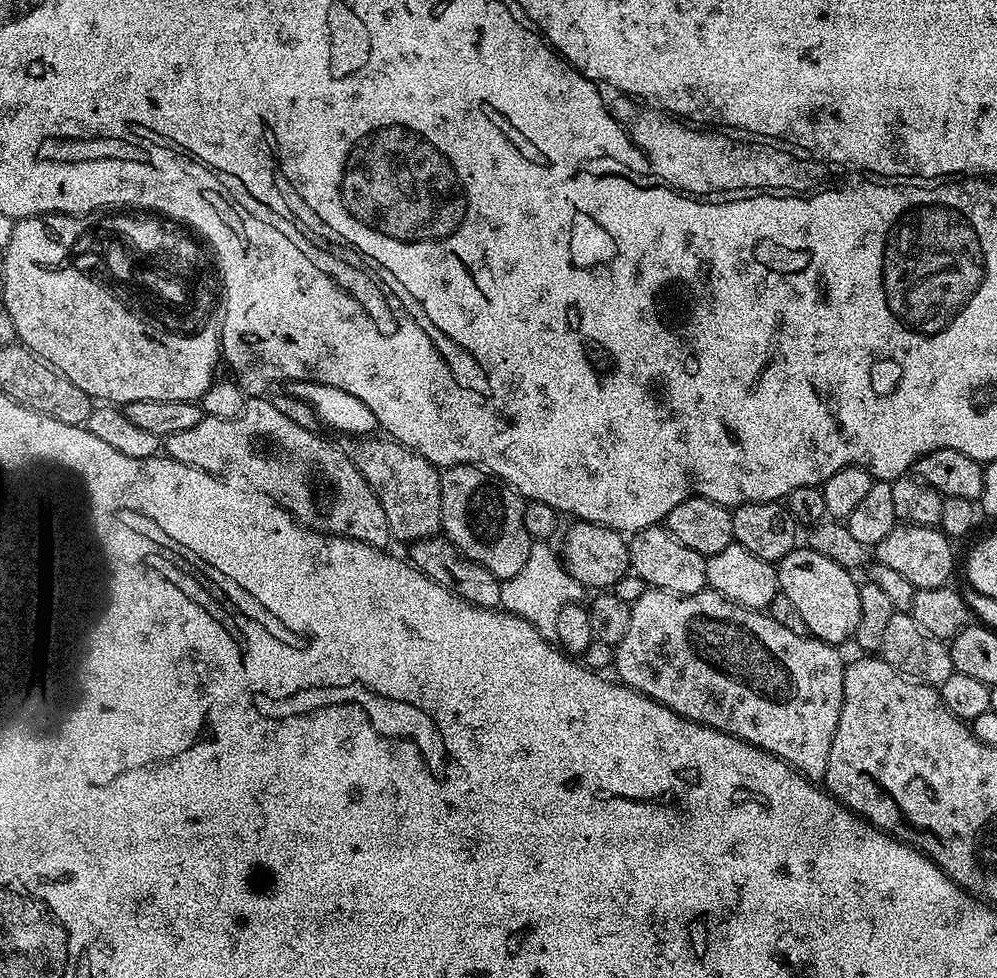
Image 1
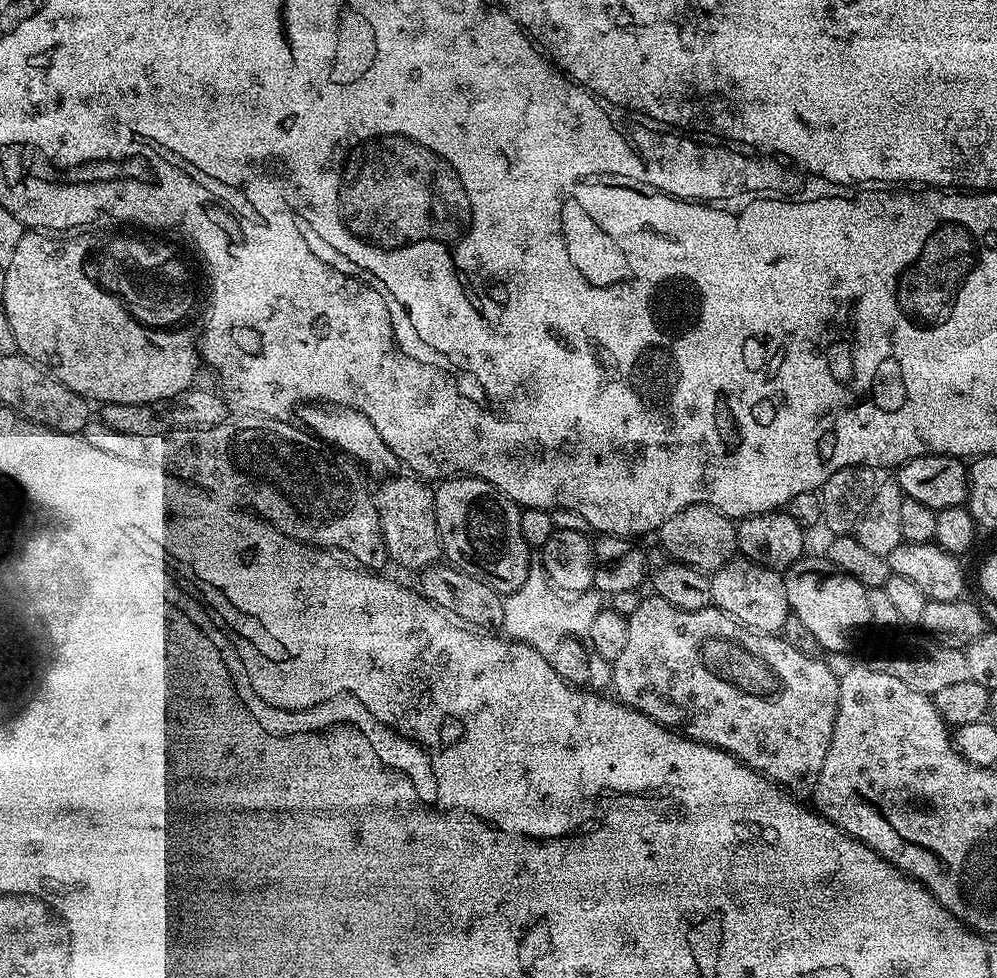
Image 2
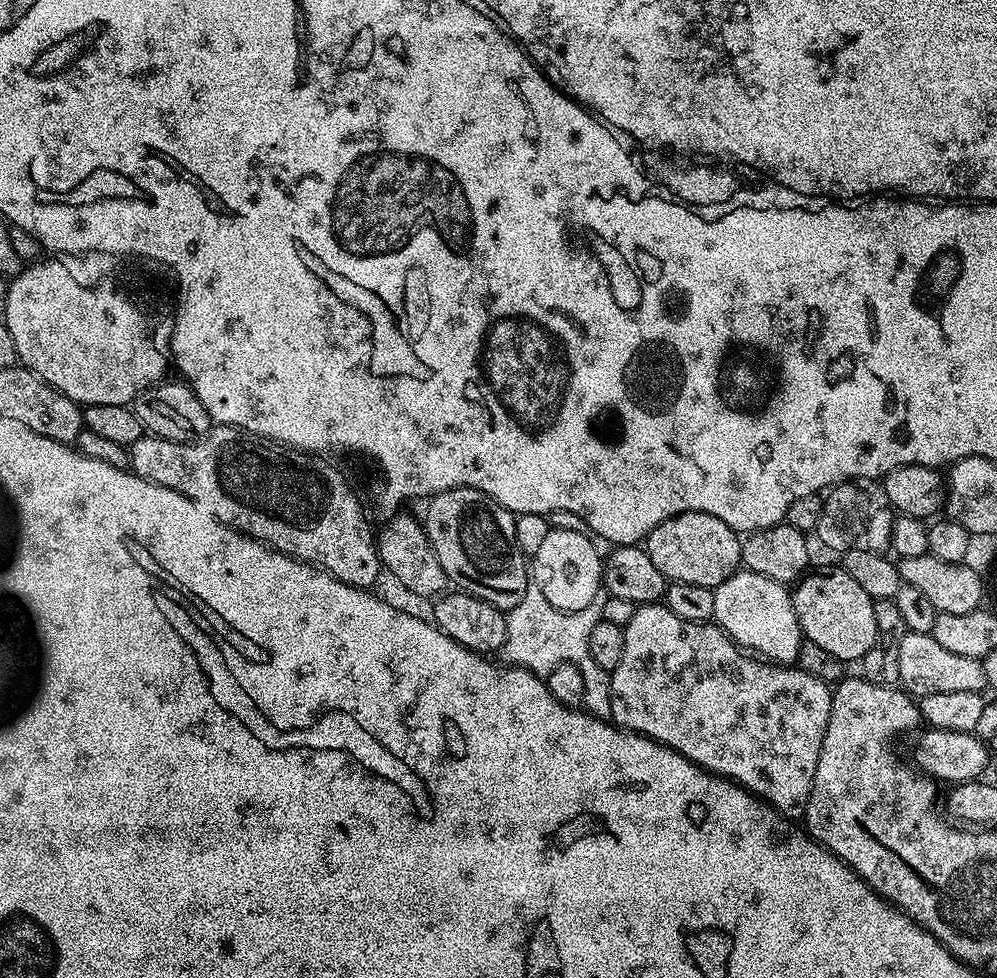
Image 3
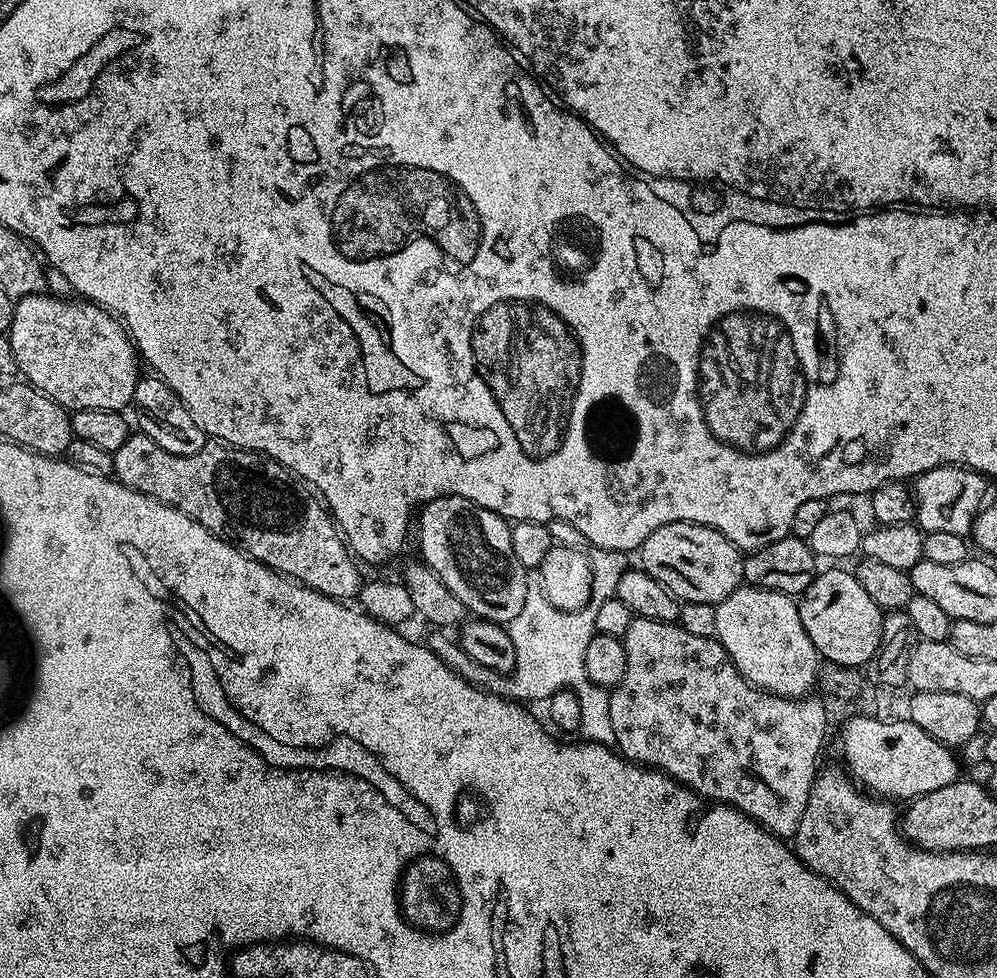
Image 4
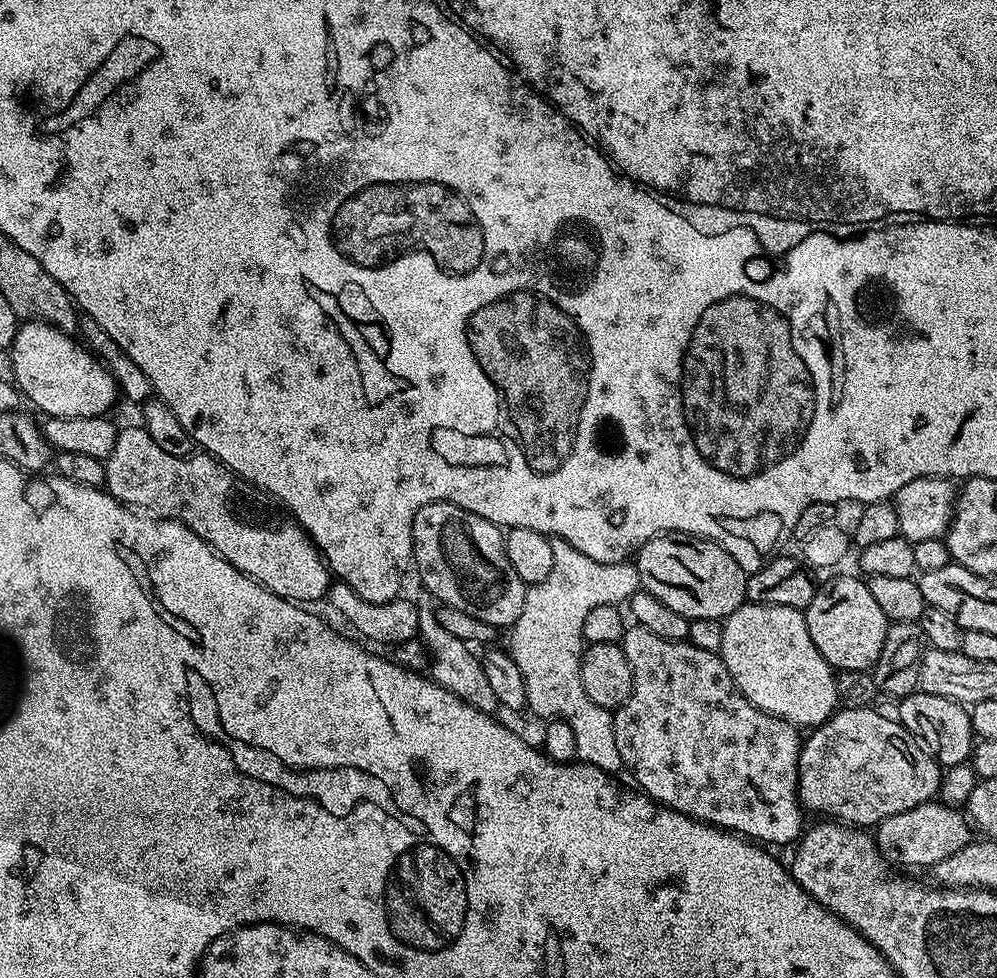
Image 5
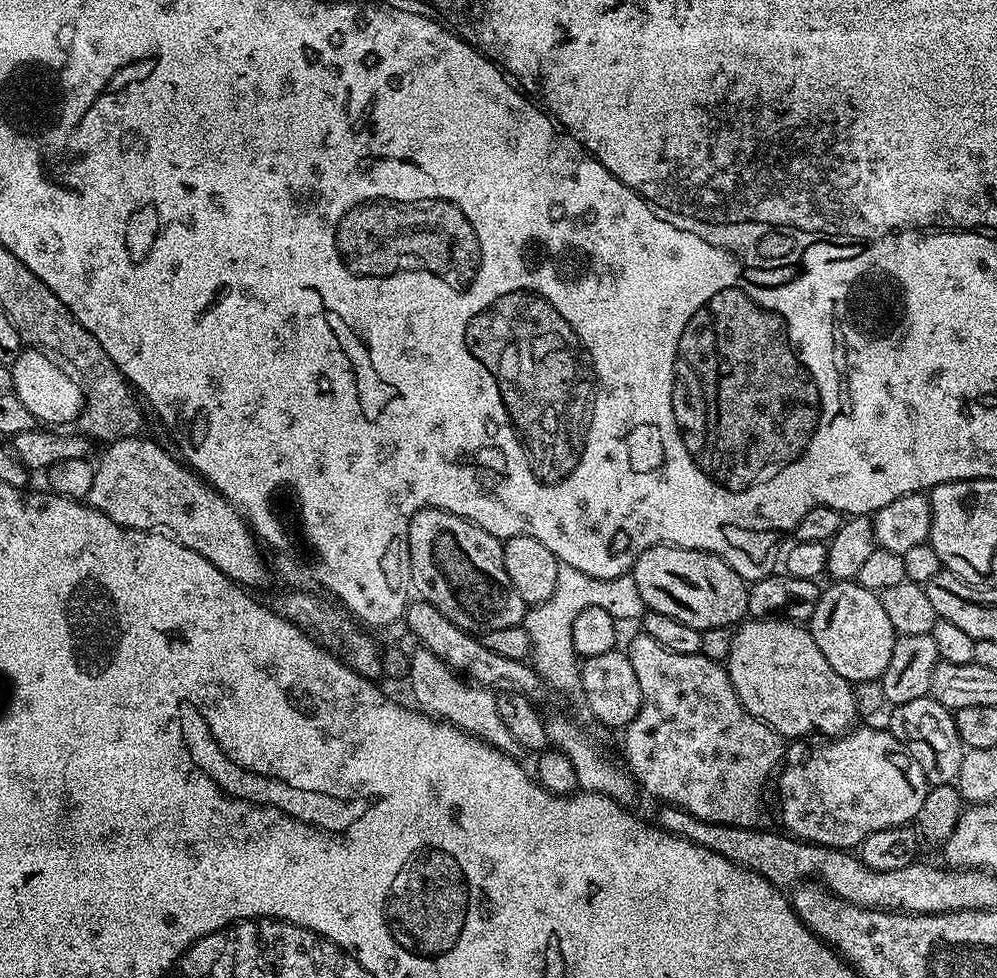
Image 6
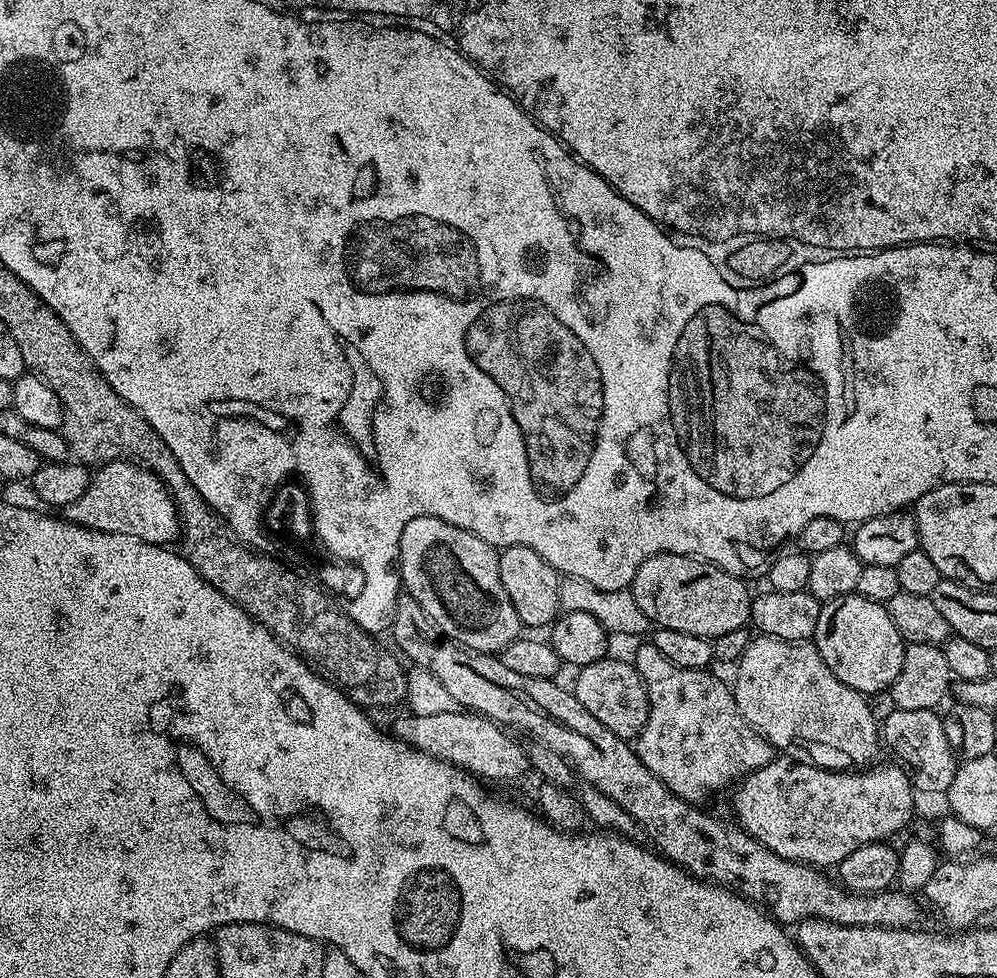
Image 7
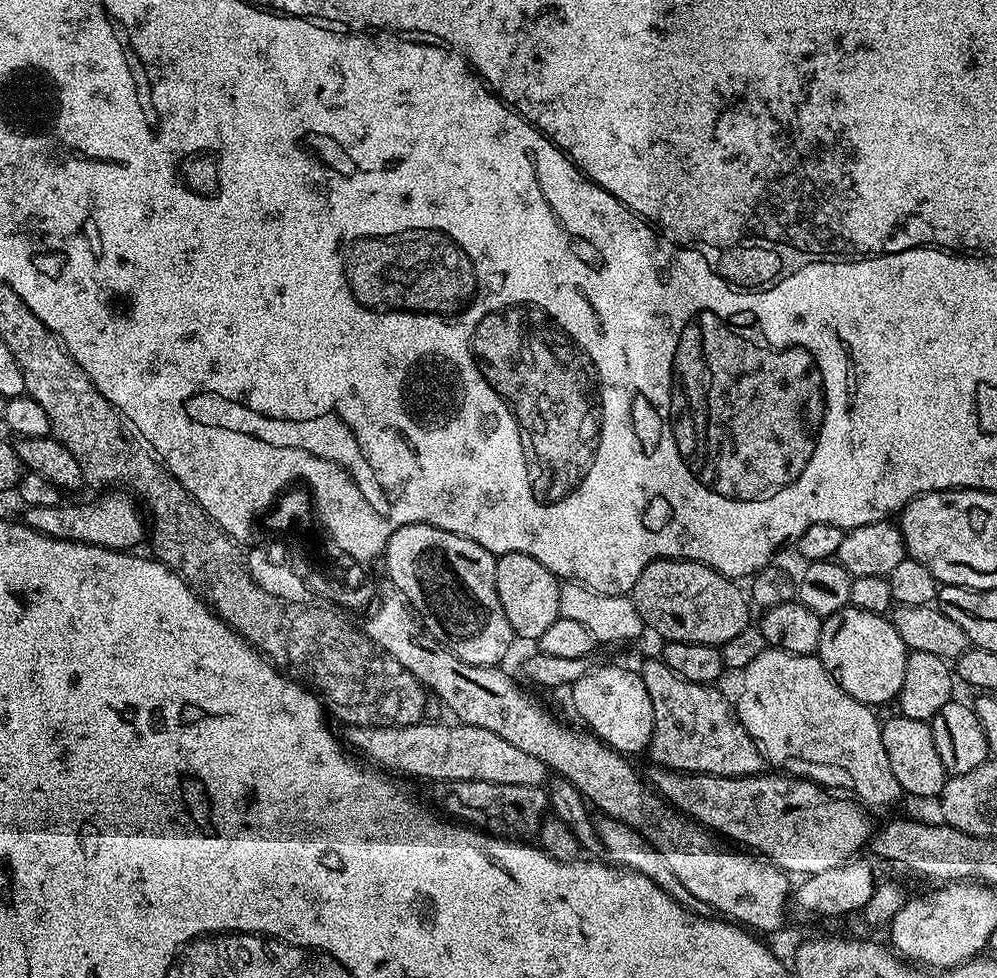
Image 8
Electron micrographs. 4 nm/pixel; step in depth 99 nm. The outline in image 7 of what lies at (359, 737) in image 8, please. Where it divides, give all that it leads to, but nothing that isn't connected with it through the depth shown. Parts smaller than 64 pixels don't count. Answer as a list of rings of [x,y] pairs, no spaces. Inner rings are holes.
[[[464,710],[442,712],[430,716],[407,713],[398,717],[390,727],[396,739],[416,747],[422,752],[438,757],[444,763],[462,768],[472,775],[486,780],[512,780],[529,769],[527,751],[509,737],[503,727],[477,713]]]

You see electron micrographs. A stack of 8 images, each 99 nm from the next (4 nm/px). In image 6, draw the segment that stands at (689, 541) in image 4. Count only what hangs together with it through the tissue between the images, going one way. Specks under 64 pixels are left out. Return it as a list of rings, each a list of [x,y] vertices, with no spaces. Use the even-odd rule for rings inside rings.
[[[656,544],[636,559],[630,574],[634,582],[638,582],[638,594],[642,594],[642,602],[647,611],[666,614],[686,626],[694,626],[701,630],[732,628],[748,616],[749,585],[722,557],[714,555],[713,552],[679,548],[673,544]]]

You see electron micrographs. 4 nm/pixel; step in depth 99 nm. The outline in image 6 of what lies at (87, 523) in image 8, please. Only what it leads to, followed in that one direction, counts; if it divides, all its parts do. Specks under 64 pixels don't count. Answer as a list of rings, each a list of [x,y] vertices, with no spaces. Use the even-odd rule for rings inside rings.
[[[143,435],[127,436],[121,440],[113,440],[105,447],[108,449],[101,454],[100,461],[97,459],[94,464],[94,486],[90,486],[87,503],[99,512],[106,513],[111,520],[124,528],[163,530],[182,546],[202,554],[202,558],[218,566],[218,570],[222,570],[222,574],[226,574],[236,584],[249,590],[262,587],[268,580],[268,564],[260,553],[261,545],[253,529],[240,509],[231,504],[221,492],[216,491],[203,476],[193,472],[175,455],[172,457],[162,445],[144,439]]]

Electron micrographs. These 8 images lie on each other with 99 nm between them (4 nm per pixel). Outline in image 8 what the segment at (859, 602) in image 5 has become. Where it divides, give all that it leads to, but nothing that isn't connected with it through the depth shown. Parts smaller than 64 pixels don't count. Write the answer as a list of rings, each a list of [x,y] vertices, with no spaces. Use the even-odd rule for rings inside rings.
[[[849,606],[822,619],[819,658],[824,663],[826,671],[842,686],[842,690],[846,690],[846,694],[850,694],[863,704],[888,706],[899,697],[902,678],[906,678],[908,653],[908,647],[904,645],[902,638],[898,638],[898,630],[894,630],[892,621],[887,615],[870,614],[866,610]]]

